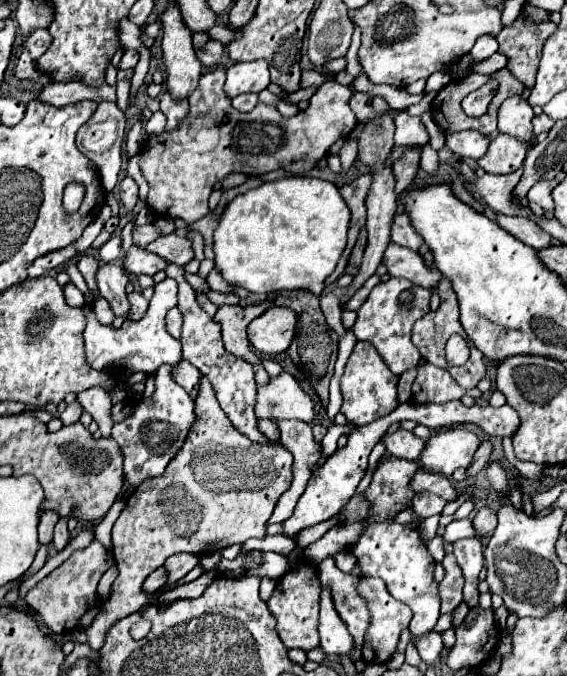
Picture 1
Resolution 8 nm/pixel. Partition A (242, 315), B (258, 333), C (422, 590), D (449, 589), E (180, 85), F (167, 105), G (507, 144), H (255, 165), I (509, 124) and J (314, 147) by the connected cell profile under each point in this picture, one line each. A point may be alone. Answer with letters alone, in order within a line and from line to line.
A
B
C
D
E
F
G
H J
I

